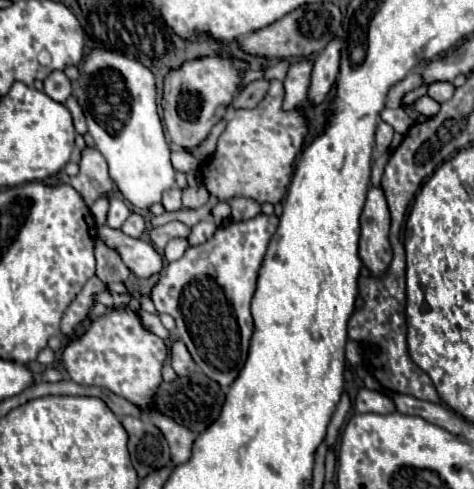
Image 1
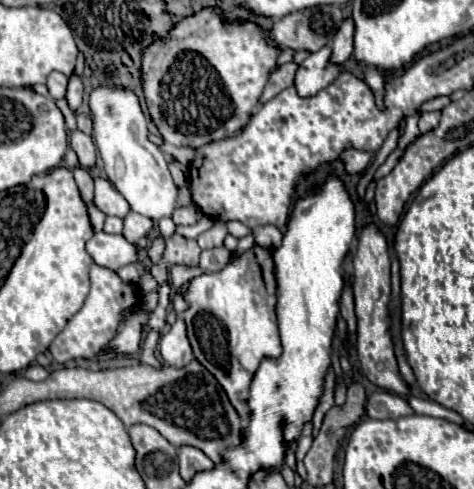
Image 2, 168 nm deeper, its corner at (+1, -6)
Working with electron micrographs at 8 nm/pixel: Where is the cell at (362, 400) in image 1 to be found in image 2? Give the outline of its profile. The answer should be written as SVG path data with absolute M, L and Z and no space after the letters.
M374 392L366 402L366 414L376 420L386 418L402 418L412 414L412 406L408 404L408 398L398 396L394 392Z

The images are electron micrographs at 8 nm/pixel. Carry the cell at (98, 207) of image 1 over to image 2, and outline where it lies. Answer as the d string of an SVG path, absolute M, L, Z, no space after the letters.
M106 178L94 180L94 202L106 216L124 218L130 212L130 204L114 188L114 184L110 184L110 180L106 180Z

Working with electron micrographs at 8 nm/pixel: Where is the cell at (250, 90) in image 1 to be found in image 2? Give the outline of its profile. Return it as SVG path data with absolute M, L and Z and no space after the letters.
M288 62L288 64L282 64L268 80L264 92L262 92L262 98L260 98L260 104L268 102L270 98L274 98L278 92L282 92L284 88L292 86L294 84L294 72L296 72L298 64L296 62Z

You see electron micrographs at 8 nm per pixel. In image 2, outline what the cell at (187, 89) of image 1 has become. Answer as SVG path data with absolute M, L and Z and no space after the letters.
M202 8L182 18L166 36L158 36L142 52L142 92L164 142L174 146L200 148L204 144L236 136L250 122L252 110L262 96L266 80L276 70L280 48L266 42L264 32L250 20L228 20L218 8Z

